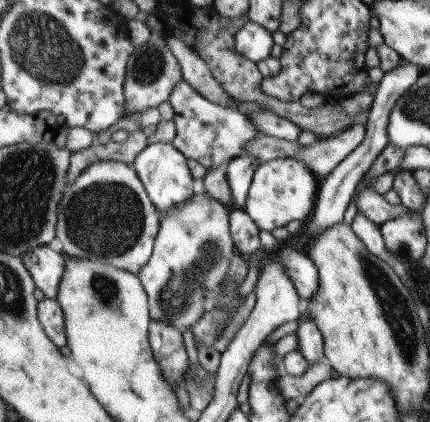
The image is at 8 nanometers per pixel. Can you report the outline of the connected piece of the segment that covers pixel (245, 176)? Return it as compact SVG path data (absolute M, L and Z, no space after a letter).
M249 153L241 154L230 161L227 176L233 194L234 207L245 208L251 184L261 163L259 158Z

